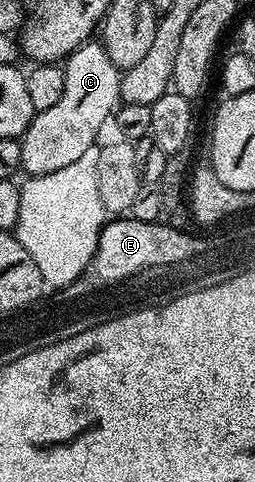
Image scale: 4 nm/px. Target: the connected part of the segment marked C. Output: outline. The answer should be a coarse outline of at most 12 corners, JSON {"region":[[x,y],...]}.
{"region":[[102,42],[67,56],[65,93],[21,137],[28,176],[96,146],[119,98]]}

